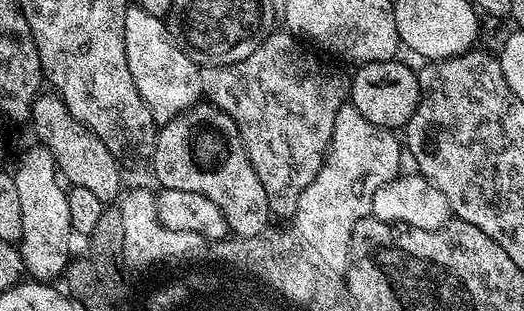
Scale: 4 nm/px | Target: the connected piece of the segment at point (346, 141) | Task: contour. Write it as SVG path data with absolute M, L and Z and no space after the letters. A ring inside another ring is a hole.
M345 103L338 115L334 115L334 131L328 144L328 154L324 157L324 166L318 171L314 183L310 183L306 191L302 191L294 218L295 231L320 253L326 267L334 271L347 269L350 231L354 231L354 223L358 223L358 219L372 216L374 195L378 195L378 191L386 187L386 183L401 176L400 153L402 157L401 138L393 130L378 127L370 123L370 119L362 119L362 115L358 115L358 111L350 103Z

